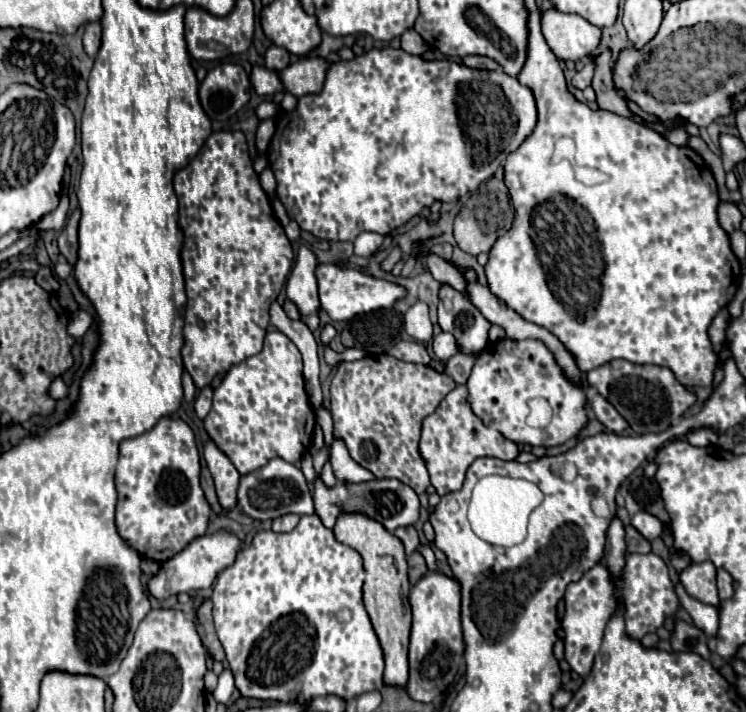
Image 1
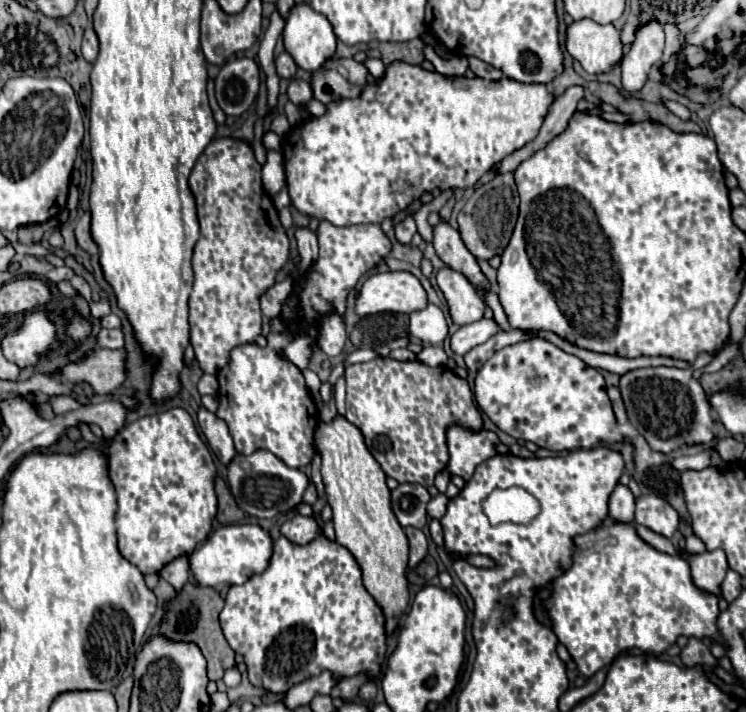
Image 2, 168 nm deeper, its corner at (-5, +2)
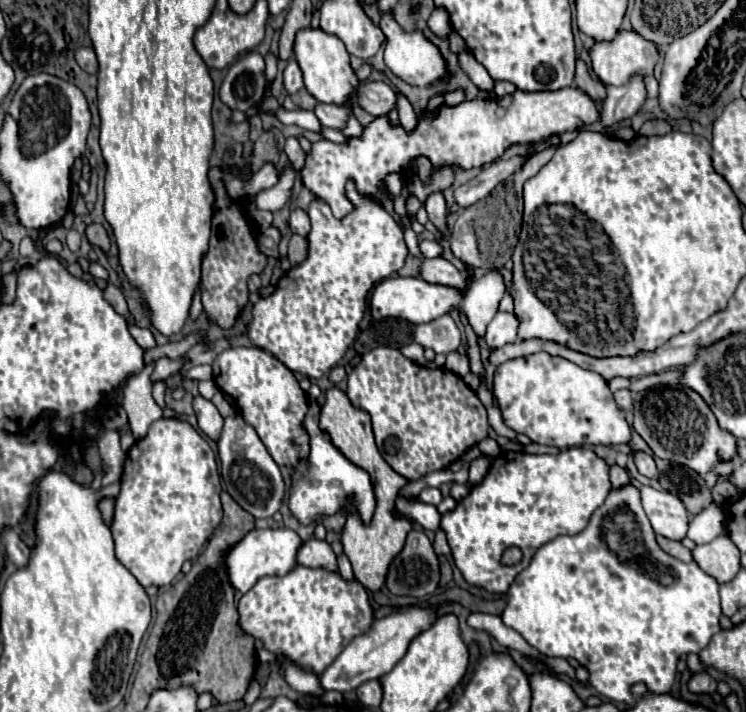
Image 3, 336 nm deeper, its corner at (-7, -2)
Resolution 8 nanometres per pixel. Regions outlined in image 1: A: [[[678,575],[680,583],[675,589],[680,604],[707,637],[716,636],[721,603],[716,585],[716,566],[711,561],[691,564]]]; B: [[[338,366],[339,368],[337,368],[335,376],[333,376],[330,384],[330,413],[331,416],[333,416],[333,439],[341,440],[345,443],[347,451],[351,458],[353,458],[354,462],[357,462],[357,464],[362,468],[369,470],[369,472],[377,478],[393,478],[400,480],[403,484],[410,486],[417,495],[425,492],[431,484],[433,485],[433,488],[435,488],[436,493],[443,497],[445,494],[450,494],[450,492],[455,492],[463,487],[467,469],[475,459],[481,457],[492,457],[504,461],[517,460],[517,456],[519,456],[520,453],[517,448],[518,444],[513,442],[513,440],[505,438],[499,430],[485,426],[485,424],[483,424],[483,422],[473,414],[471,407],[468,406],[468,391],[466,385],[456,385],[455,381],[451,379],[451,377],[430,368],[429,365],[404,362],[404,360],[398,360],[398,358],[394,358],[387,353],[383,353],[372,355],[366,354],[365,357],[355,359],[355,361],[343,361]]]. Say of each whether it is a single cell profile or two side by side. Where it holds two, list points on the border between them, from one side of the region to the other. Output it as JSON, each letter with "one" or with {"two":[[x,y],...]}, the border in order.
{"A":{"two":[[680,583],[693,597],[717,607]]},"B":{"two":[[456,385],[421,421],[419,427],[417,449],[428,473],[430,483]]}}

